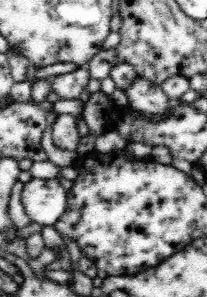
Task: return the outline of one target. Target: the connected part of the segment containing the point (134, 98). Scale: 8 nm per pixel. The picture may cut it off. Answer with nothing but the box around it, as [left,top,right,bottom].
[124,77,173,115]

